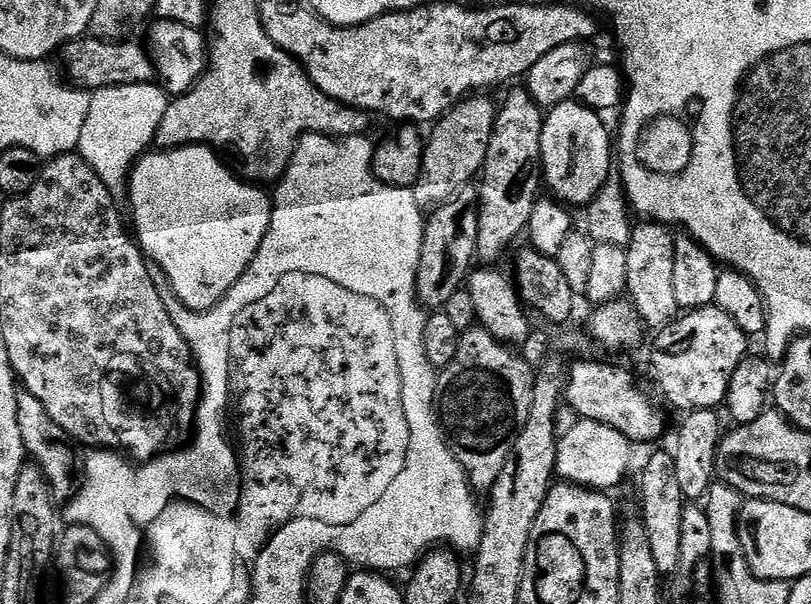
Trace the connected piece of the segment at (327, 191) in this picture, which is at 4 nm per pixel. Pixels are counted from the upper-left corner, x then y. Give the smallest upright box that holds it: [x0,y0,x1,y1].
[163,134,426,374]

